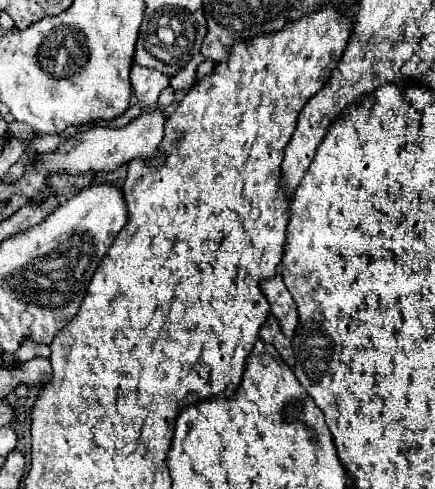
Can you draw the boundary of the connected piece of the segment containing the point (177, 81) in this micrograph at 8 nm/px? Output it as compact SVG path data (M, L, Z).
M195 54L195 56L189 60L189 64L187 64L183 70L179 70L179 72L169 80L171 88L173 88L173 90L189 90L189 88L195 84L197 66L199 66L203 60L205 60L203 54Z

